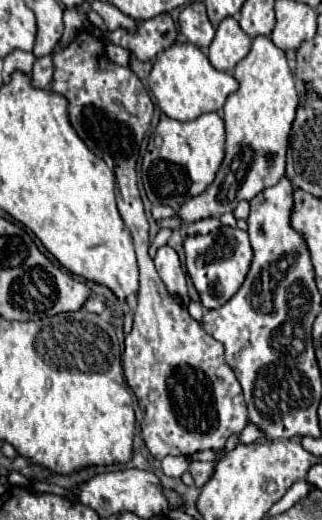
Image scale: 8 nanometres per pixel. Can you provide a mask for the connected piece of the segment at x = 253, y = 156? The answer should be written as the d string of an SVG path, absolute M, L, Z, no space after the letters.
M257 36L253 40L251 52L235 66L233 70L235 80L239 82L239 88L227 98L223 108L223 118L227 126L227 146L225 146L225 160L213 180L213 184L199 196L191 198L179 208L179 218L187 224L203 220L203 218L219 218L225 212L233 212L235 206L241 200L251 200L259 192L263 192L269 186L275 186L279 178L285 176L285 154L287 154L287 142L289 142L289 130L291 122L295 118L295 108L299 104L299 94L295 88L295 76L287 64L287 56L281 48L277 48L269 36Z

